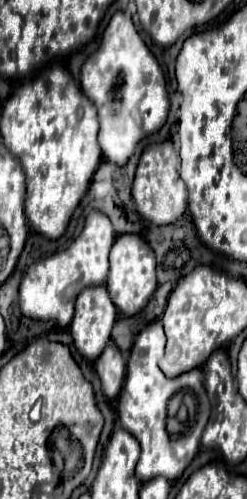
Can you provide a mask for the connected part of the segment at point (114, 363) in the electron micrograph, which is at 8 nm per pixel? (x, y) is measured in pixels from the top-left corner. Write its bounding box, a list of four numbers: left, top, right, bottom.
[96,341,126,399]

